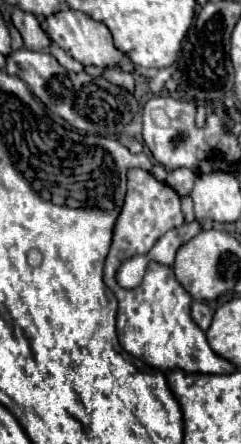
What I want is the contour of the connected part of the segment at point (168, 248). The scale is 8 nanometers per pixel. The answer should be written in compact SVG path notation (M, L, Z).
M192 222L192 224L184 224L180 228L172 228L168 230L156 244L154 248L146 254L148 260L154 260L158 264L164 264L164 266L172 266L174 264L174 256L176 256L176 250L190 238L194 238L198 232L200 232L200 224L198 222Z

